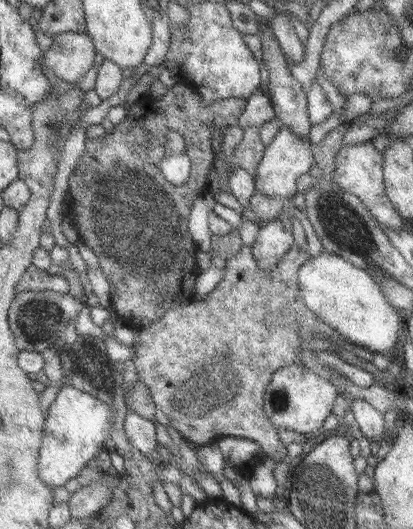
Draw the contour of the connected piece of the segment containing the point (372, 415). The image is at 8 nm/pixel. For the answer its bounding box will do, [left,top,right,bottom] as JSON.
[348,399,386,443]

